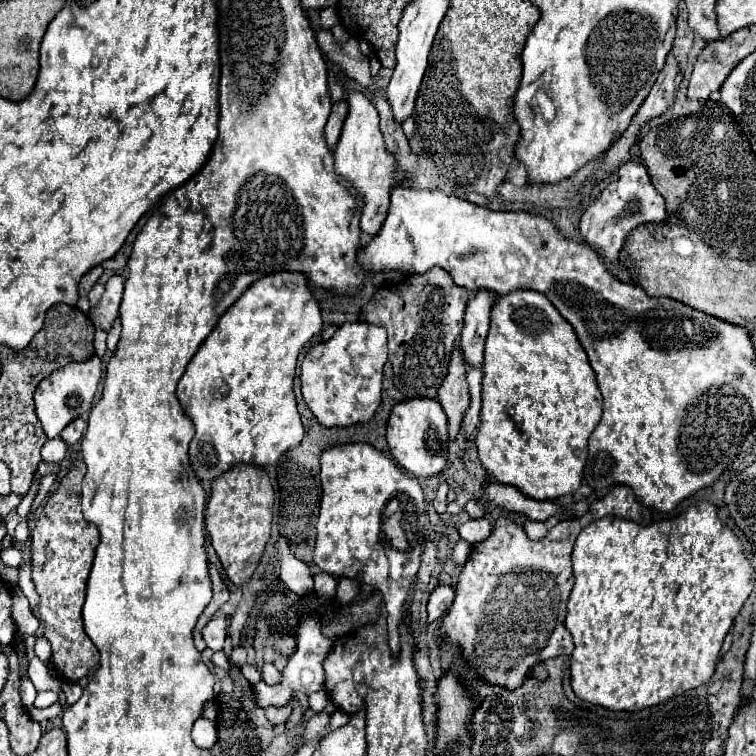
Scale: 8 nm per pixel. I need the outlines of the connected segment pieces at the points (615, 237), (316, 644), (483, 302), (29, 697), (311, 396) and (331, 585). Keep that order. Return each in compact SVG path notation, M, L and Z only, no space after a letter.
M639 161L633 163L625 163L619 169L619 179L613 179L611 183L607 183L607 187L601 191L601 195L589 203L581 215L579 221L579 229L581 235L585 237L585 241L595 247L601 249L605 259L613 265L621 265L619 263L619 251L621 245L625 243L625 237L643 223L661 223L665 221L667 213L665 213L665 201L663 197L657 193L657 189L651 185L651 179L647 175L645 165L641 165Z
M305 617L305 621L301 621L299 625L299 647L297 651L291 655L287 667L281 671L281 683L277 687L267 687L263 681L259 685L255 685L255 703L257 707L269 707L269 705L285 705L295 693L315 693L323 689L325 683L325 671L323 671L323 661L325 657L331 653L335 641L329 637L323 637L321 633L321 625L317 617Z
M477 291L465 311L465 327L461 331L461 355L467 365L481 369L483 367L483 349L489 331L489 315L495 301L495 293Z
M21 679L19 693L21 693L21 701L23 701L23 705L25 705L27 709L29 709L29 707L33 707L33 701L35 701L37 691L35 691L35 687L33 687L31 679Z
M343 323L335 335L315 345L301 363L301 389L307 407L325 427L347 427L369 421L381 403L387 333L369 323Z
M317 573L315 575L315 593L321 595L321 597L333 597L335 595L335 587L337 587L337 581L333 575L329 573Z

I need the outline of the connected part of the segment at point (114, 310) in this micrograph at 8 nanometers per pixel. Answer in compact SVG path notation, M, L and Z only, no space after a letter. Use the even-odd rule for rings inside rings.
M119 275L109 277L109 281L105 283L105 293L101 301L95 305L95 315L89 315L97 329L109 331L113 327L115 319L119 317L121 295L123 295L123 279Z

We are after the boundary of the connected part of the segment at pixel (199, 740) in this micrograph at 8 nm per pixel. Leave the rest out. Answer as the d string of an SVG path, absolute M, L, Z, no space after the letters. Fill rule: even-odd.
M199 717L193 725L193 741L199 747L211 749L217 743L217 725L215 725L215 721Z

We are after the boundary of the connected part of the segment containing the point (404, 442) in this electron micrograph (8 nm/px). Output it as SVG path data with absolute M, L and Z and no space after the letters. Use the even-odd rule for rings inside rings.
M405 399L391 409L387 423L387 445L393 459L415 477L433 477L447 465L447 415L439 401Z

